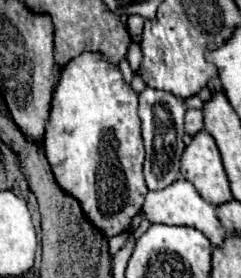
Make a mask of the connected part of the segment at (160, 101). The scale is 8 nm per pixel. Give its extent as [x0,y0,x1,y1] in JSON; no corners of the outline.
[140,87,184,189]

